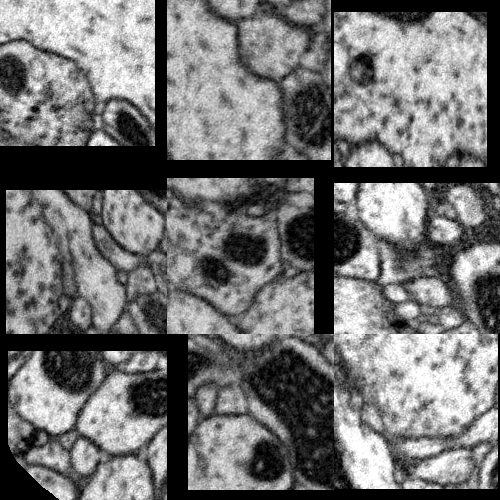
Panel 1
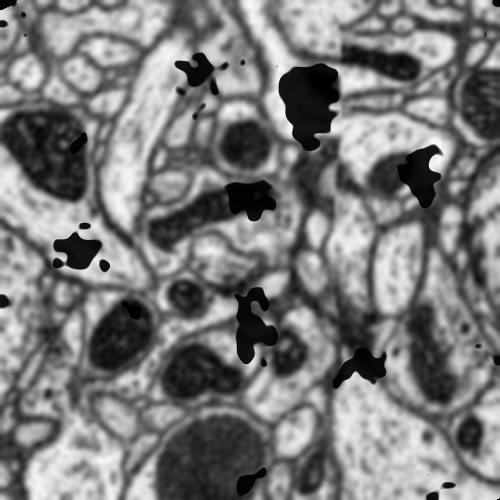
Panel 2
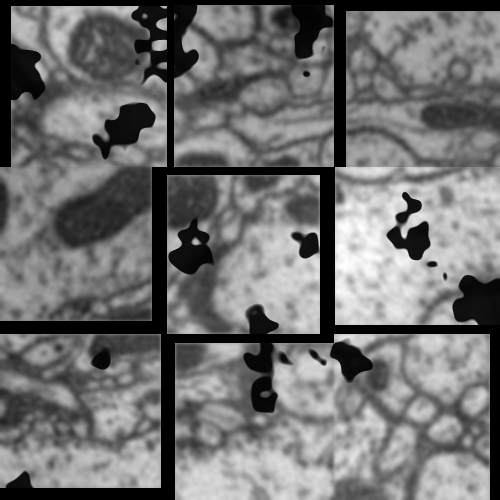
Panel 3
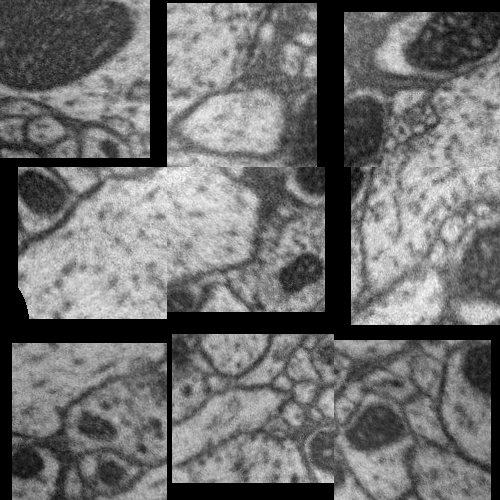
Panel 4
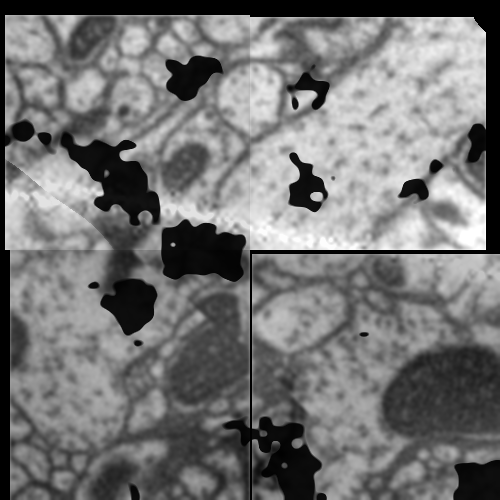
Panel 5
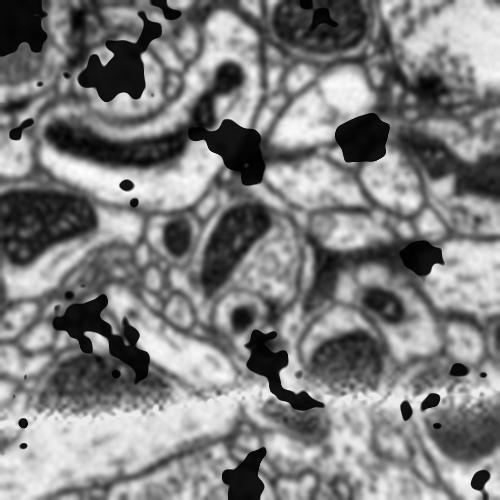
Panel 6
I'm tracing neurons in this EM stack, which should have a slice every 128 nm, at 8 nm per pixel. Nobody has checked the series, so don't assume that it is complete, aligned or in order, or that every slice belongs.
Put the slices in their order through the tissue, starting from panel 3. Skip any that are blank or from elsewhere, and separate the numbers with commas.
3, 5, 4, 1, 6, 2

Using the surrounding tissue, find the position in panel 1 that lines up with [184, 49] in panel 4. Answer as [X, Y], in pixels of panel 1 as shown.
[418, 84]

